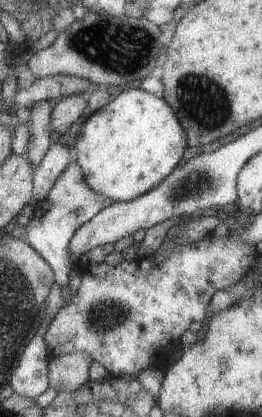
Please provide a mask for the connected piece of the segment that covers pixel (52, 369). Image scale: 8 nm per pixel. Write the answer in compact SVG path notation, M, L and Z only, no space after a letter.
M73 352L49 359L47 381L58 392L72 392L89 380L93 360L85 352Z

